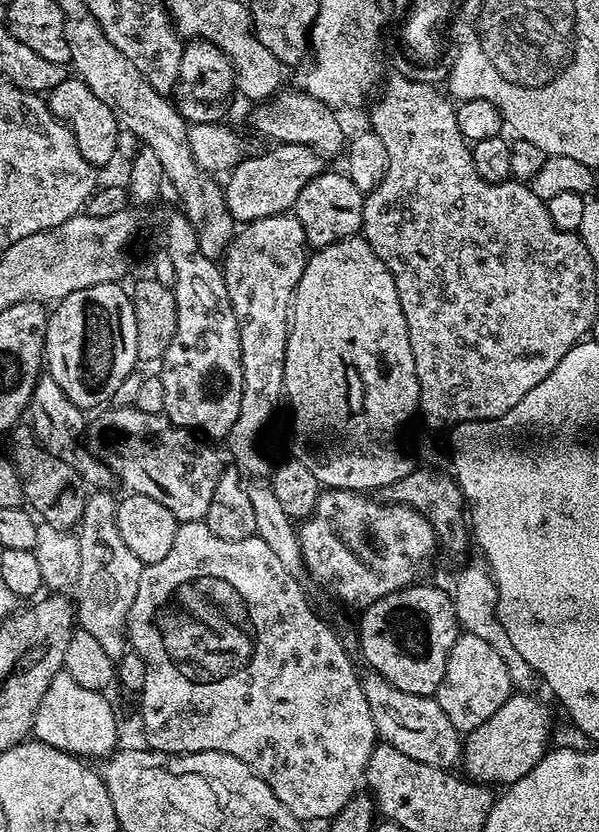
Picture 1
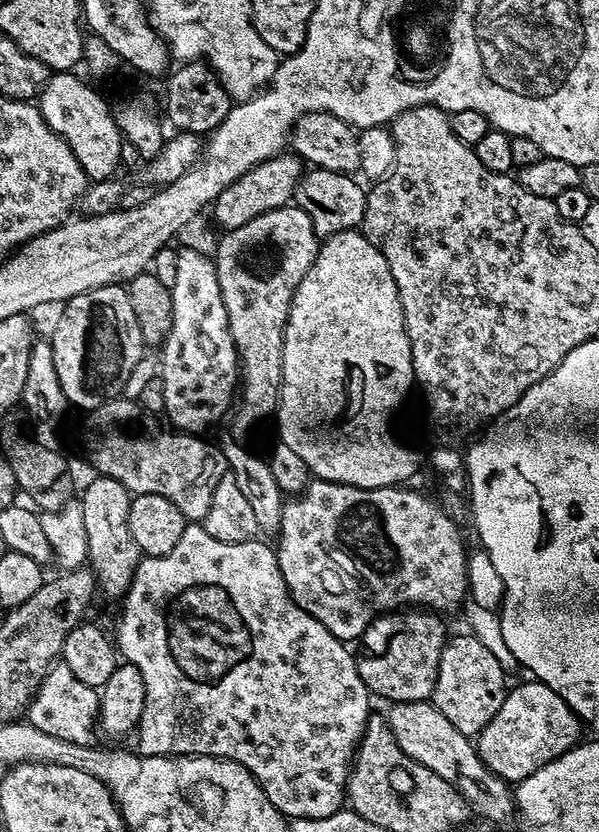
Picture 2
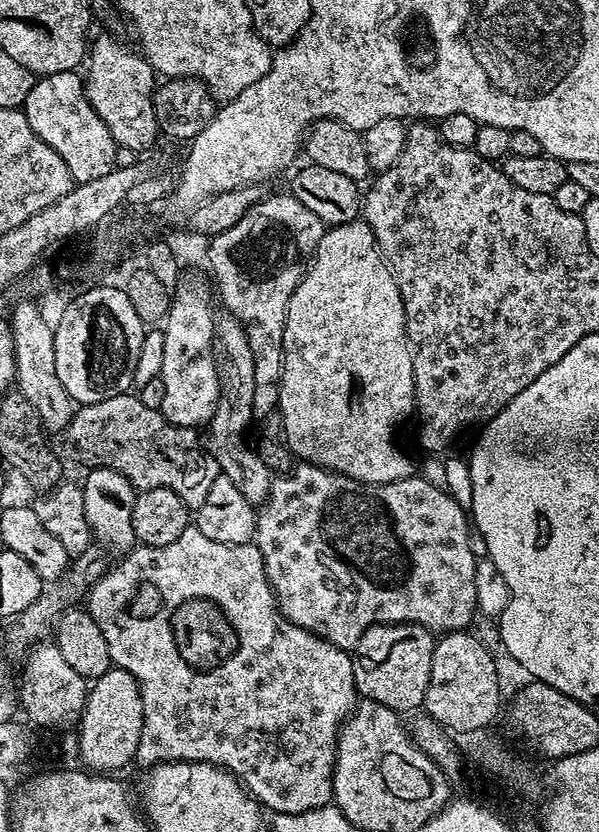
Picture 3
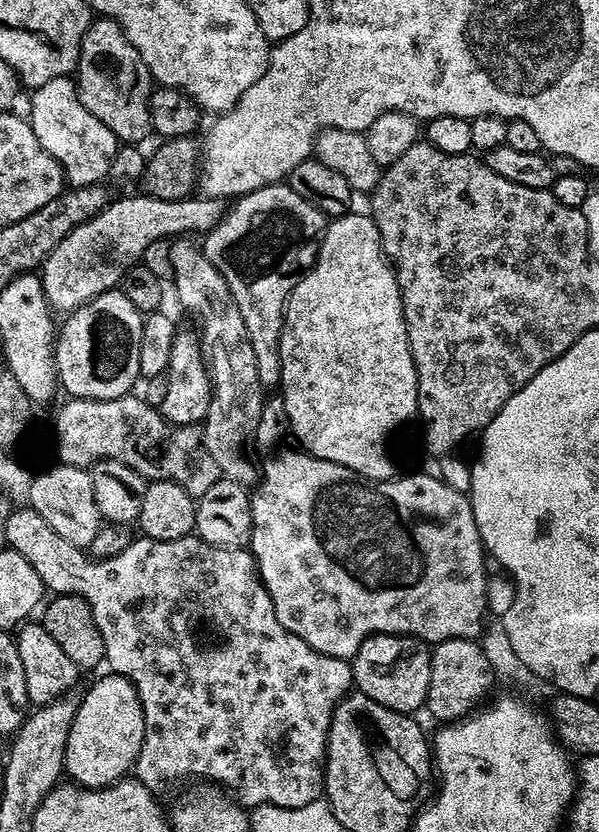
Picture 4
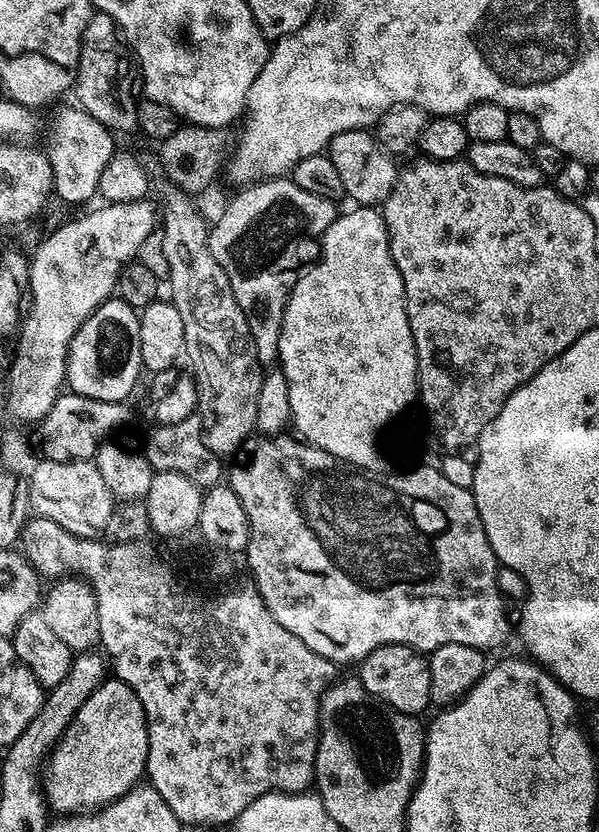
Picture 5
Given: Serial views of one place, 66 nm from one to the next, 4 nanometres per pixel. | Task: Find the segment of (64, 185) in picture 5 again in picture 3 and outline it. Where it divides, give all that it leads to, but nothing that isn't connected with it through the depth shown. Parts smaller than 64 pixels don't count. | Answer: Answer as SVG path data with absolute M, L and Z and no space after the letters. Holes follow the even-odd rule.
M79 71L39 77L26 95L22 111L34 132L66 162L76 184L102 178L117 167L116 137L88 101Z

